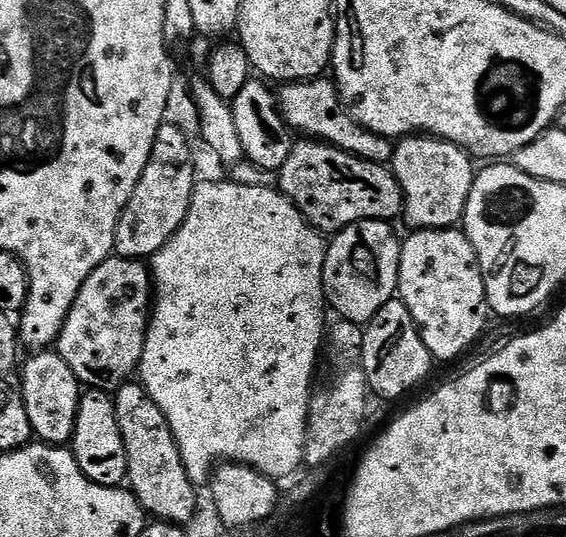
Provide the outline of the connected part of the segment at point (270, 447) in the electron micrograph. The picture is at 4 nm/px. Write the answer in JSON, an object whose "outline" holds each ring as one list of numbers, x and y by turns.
{"outline":[[198,181,193,188,193,199,191,200,191,208,187,212,185,222,180,228,173,233,171,240,167,240,167,244,163,244,163,248,159,248,159,252,155,252,151,259,151,286,155,291,155,301,151,306,151,317,149,320,149,331,145,334,145,347,143,348,143,356,139,367,139,382,145,387,146,392,151,396,151,400,155,400,155,404,159,404,159,408,163,412,163,416,167,416,167,424,171,428,171,432,177,441,177,447,181,450,181,459,187,468,187,476,194,484,201,482,208,483,212,479,214,470,219,464,227,462,238,462,240,466,249,466,252,470,258,470,259,473,265,474,274,480,282,480,281,478,289,478,297,469,302,469,305,460,305,441,307,440,307,424,309,423,309,400,314,393,313,386,313,369,317,366,317,353,322,353,323,339,327,334,327,322,325,326,325,312,327,313,327,303,325,298,325,290,322,286,324,280,324,260,327,242,323,237,322,231,314,230,310,226,309,221,303,217,301,210,295,205,290,198,282,194,280,189,269,186,248,186,245,182,205,182]]}

